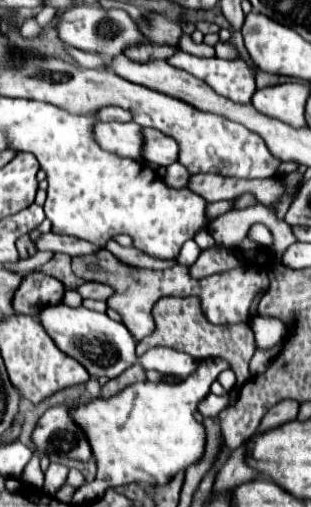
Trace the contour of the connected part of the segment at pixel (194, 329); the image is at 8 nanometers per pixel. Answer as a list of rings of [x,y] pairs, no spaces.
[[[162,297],[156,301],[152,315],[156,321],[156,331],[150,337],[144,337],[136,345],[138,357],[142,357],[150,347],[166,345],[176,351],[184,351],[194,359],[208,359],[208,357],[224,357],[230,361],[232,371],[236,373],[238,387],[242,387],[250,379],[248,363],[256,351],[254,335],[250,325],[212,325],[204,319],[196,297]]]

